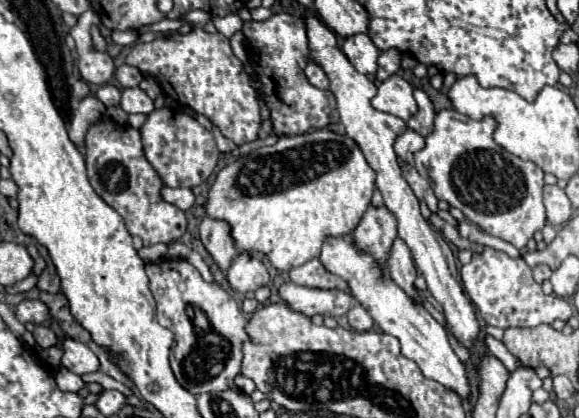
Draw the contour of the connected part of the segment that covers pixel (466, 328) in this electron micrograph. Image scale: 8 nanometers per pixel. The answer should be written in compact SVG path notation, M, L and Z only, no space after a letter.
M308 17L306 25L308 25L308 39L310 39L310 45L312 45L310 59L316 61L324 69L324 73L328 75L330 91L334 93L336 103L338 103L340 121L344 123L346 133L360 145L368 165L376 171L376 187L382 193L386 207L392 211L392 215L398 221L398 237L408 245L418 271L424 275L424 279L428 283L428 291L442 305L446 327L450 329L450 333L456 337L456 341L462 347L472 349L474 343L480 341L482 327L476 319L476 311L472 307L470 297L464 293L464 289L458 281L456 257L454 257L448 241L442 237L442 233L432 229L432 225L420 215L418 199L412 193L412 189L408 187L408 183L404 181L402 169L398 165L398 157L394 153L394 141L406 131L406 123L402 119L394 117L394 115L376 111L372 107L372 99L378 93L376 85L366 75L356 73L356 69L352 69L350 61L336 47L336 35L326 25L322 25L314 17Z

